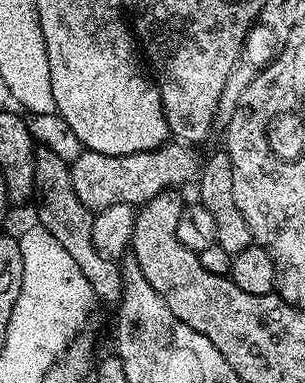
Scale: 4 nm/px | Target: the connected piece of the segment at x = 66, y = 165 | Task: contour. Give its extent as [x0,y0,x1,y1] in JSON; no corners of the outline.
[32,147,122,304]

